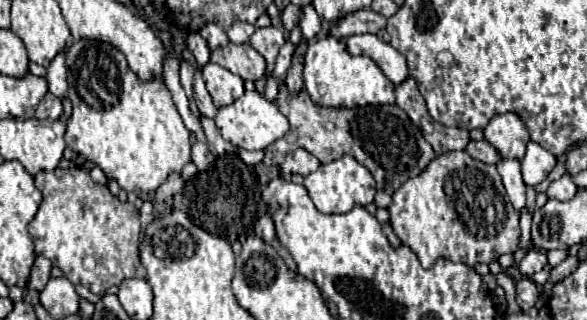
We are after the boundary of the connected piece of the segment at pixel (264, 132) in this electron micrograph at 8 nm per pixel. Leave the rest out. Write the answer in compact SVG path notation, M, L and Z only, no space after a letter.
M254 90L254 92L244 92L244 96L240 96L232 106L220 108L216 116L216 126L222 138L232 142L234 146L244 150L264 150L272 142L280 140L288 132L290 124L286 116L276 108L276 104L268 102L264 96L260 96L260 92Z

